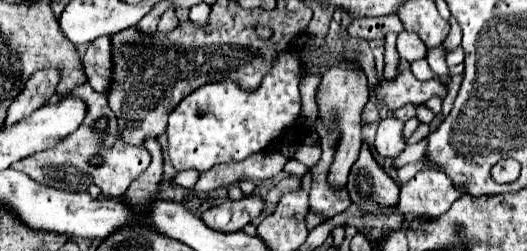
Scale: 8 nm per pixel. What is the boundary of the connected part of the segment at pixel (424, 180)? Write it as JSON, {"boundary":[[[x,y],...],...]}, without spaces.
{"boundary":[[[427,170],[419,172],[401,186],[399,208],[405,218],[437,218],[449,210],[449,206],[465,194],[443,172]]]}

